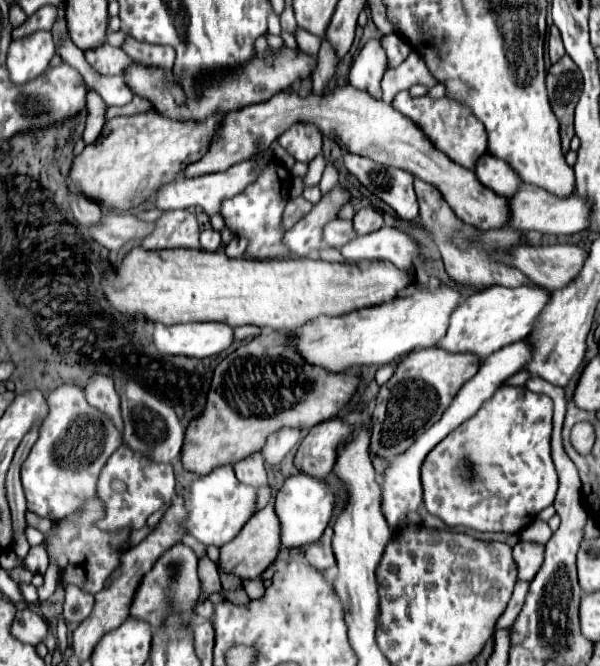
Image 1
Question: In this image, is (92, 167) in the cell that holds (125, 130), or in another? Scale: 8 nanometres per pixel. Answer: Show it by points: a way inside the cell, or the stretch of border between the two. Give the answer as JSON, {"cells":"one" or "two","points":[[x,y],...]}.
{"cells":"one","points":[[109,148]]}

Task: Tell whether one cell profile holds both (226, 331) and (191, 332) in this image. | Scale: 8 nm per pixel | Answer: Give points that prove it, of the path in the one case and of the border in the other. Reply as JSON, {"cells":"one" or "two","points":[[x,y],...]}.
{"cells":"one","points":[[208,335]]}

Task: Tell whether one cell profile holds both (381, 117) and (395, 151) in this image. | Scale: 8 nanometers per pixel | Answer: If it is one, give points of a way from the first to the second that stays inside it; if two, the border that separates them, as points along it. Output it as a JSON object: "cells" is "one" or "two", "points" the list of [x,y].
{"cells":"one","points":[[382,136]]}

